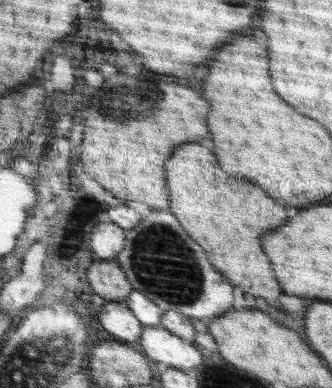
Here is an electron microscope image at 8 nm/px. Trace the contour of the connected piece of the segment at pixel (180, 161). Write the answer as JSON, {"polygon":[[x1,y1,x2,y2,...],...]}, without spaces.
{"polygon":[[211,138,203,139,201,145,183,144,171,154,171,162,167,162,167,186,171,186,171,206,168,209,173,210,175,216,179,214,179,222,187,226,187,234,211,254,211,262,215,262,235,286,241,286,243,292,261,296,267,304,279,308,277,298,281,296,281,286,259,246,259,236,281,226,287,220,285,210,255,184,225,174,213,152,207,150,215,150]]}

